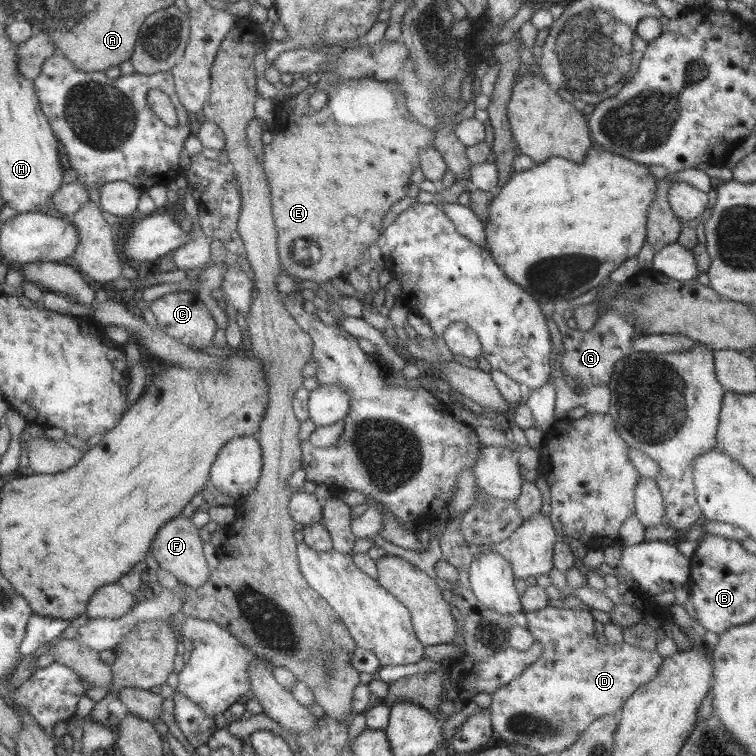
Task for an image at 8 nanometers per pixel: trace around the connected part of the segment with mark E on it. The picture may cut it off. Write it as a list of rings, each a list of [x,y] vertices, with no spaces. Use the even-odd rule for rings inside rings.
[[[326,71],[319,75],[317,82],[309,83],[303,91],[293,95],[290,99],[277,102],[274,116],[273,127],[269,130],[272,134],[272,139],[267,146],[262,147],[260,163],[262,164],[265,178],[267,178],[267,184],[269,186],[271,214],[276,230],[276,248],[281,269],[283,273],[287,276],[291,276],[293,279],[298,279],[299,281],[305,280],[318,284],[326,283],[333,278],[347,276],[350,270],[355,269],[359,264],[364,262],[362,260],[362,254],[368,251],[369,245],[372,242],[377,242],[382,231],[381,226],[383,226],[383,220],[385,220],[387,212],[391,212],[392,204],[405,196],[405,187],[410,184],[409,175],[419,164],[418,152],[432,146],[434,131],[425,128],[423,124],[419,124],[419,122],[413,118],[413,114],[407,110],[405,96],[403,96],[401,90],[399,90],[399,82],[395,82],[395,80],[379,81],[373,78],[353,78],[353,80],[349,78],[349,80],[341,80],[341,78],[337,77],[333,72]],[[315,90],[323,90],[323,92],[327,94],[327,102],[317,111],[311,109],[307,103],[309,96],[311,96]],[[345,216],[355,216],[358,220],[357,227],[354,229],[345,227],[343,223]],[[295,238],[312,239],[316,242],[321,250],[321,259],[317,264],[303,266],[302,264],[293,262],[290,249],[292,248]]]

